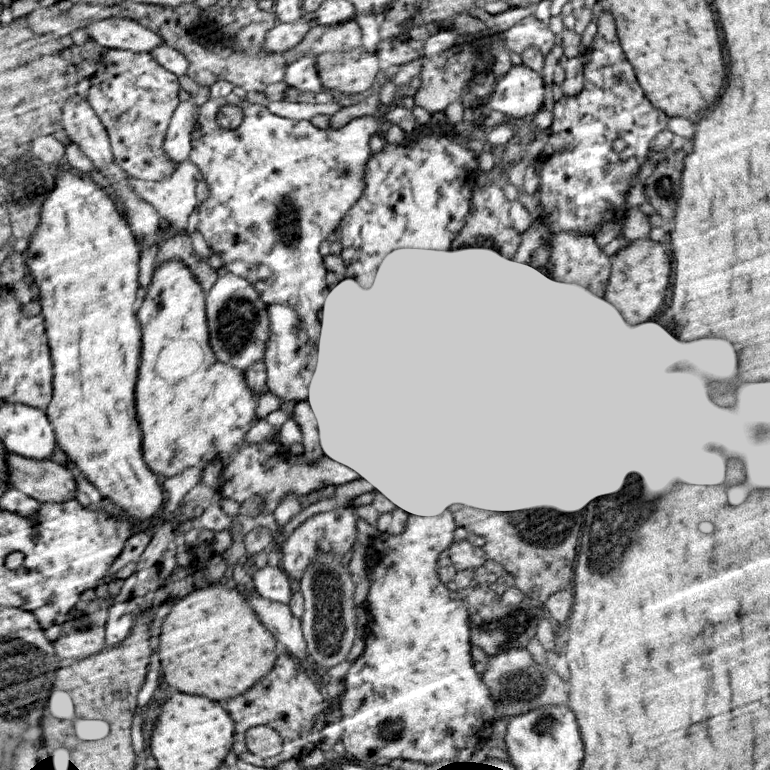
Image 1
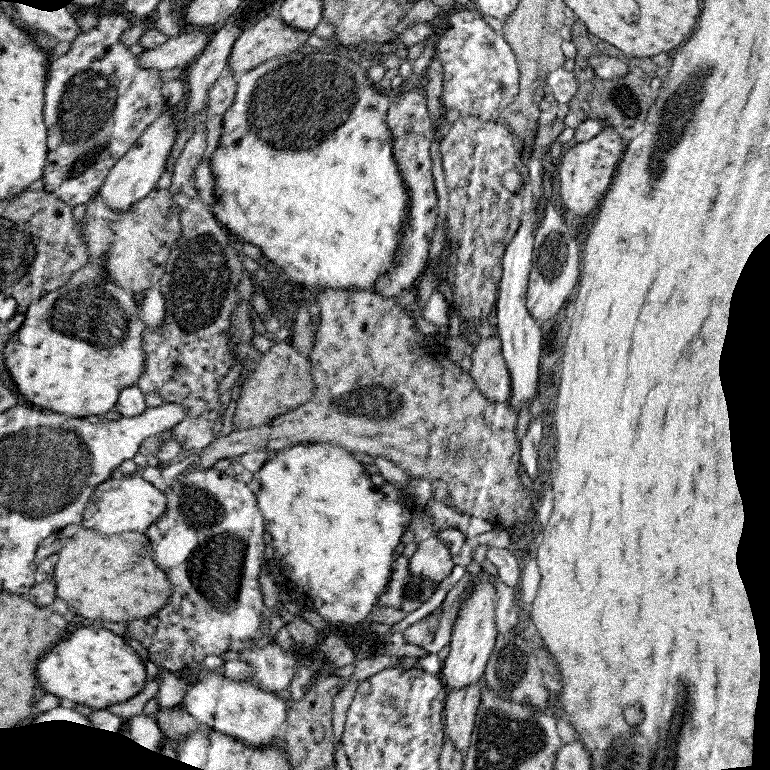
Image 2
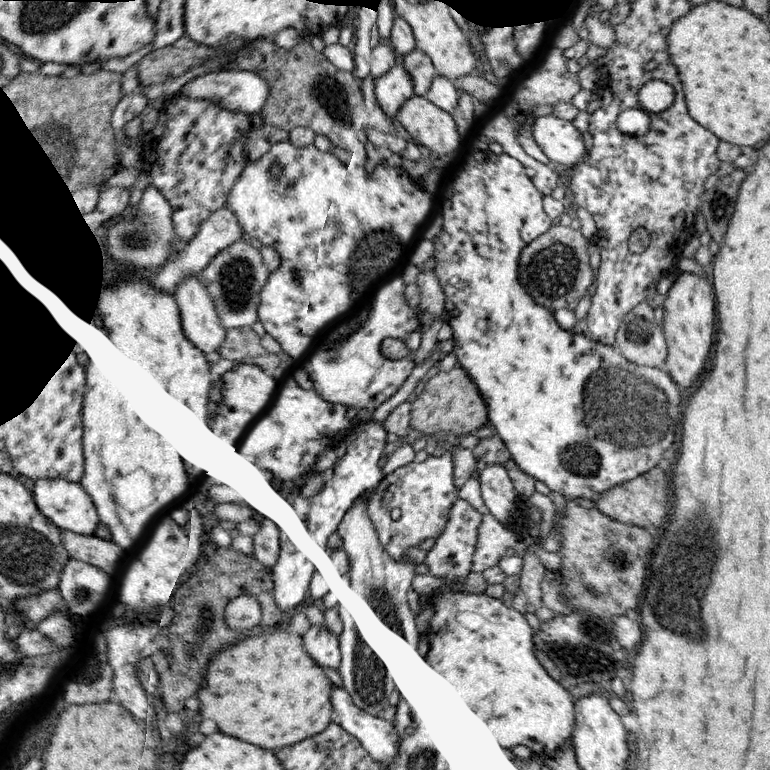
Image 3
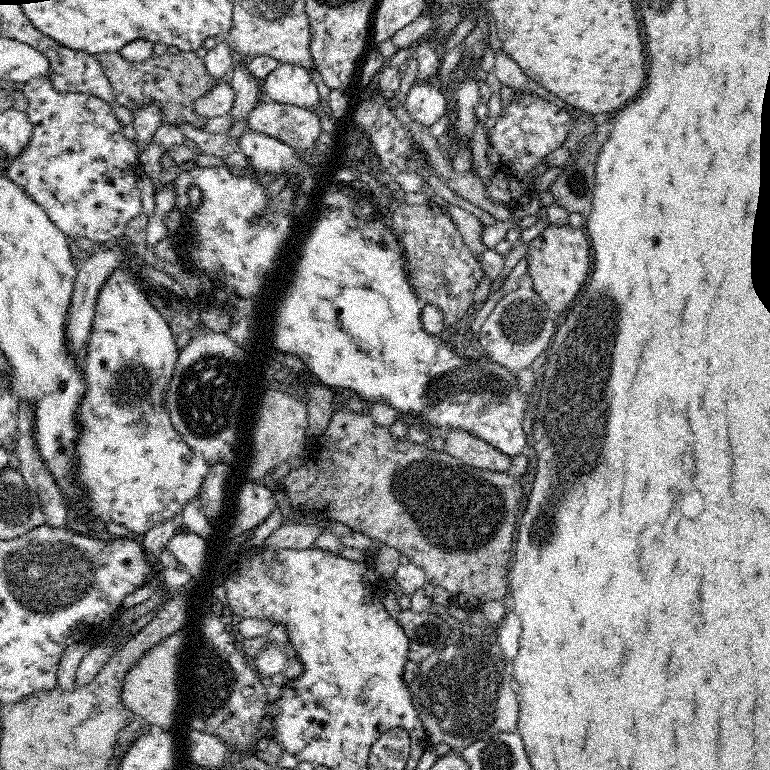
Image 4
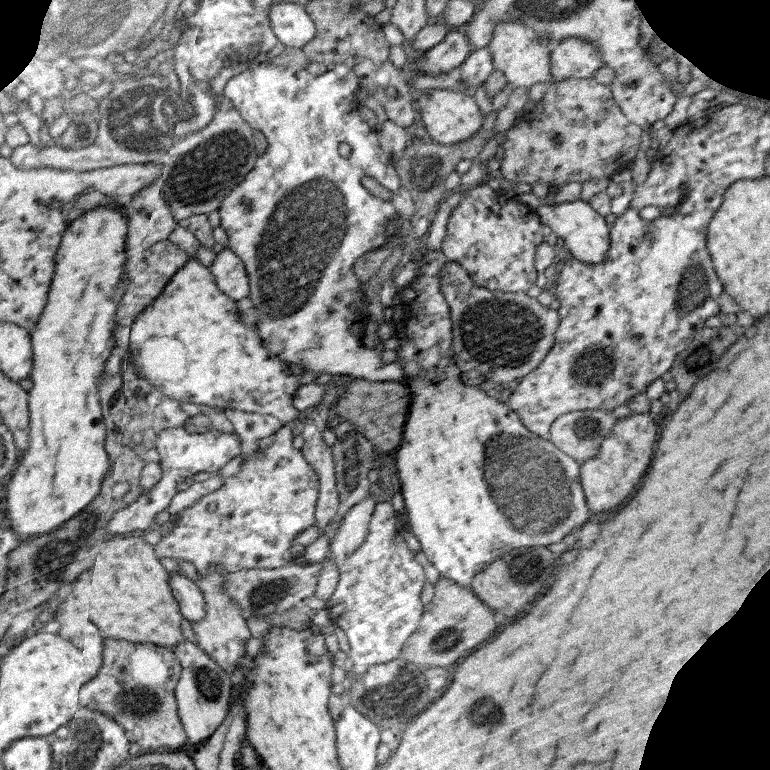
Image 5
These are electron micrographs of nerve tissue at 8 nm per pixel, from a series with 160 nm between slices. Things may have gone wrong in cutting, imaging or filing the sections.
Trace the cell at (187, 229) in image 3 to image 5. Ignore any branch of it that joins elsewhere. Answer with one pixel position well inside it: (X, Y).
(225, 21)

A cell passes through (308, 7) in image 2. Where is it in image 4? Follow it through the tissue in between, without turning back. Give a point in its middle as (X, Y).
(291, 84)

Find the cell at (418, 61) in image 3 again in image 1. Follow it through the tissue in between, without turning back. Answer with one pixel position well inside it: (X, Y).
(320, 38)

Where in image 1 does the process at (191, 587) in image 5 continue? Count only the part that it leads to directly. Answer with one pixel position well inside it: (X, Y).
(268, 581)

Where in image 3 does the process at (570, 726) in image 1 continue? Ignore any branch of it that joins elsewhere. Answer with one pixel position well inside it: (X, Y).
(599, 745)

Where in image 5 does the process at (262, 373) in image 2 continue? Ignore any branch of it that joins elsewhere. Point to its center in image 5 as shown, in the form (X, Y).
(377, 410)

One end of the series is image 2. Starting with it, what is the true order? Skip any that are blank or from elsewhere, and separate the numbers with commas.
2, 4, 1, 3, 5

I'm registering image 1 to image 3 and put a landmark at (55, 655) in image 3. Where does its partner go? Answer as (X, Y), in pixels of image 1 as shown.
(14, 590)

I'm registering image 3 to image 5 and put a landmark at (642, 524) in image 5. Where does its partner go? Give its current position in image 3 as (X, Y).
(751, 403)

